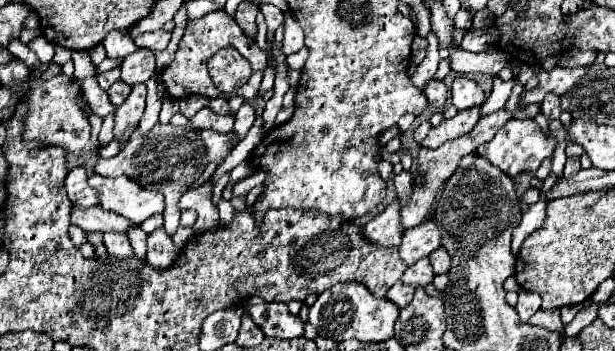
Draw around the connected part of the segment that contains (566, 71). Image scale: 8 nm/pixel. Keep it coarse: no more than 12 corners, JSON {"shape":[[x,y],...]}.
{"shape":[[590,66],[538,68],[540,84],[522,92],[520,108],[548,92],[568,92]]}

